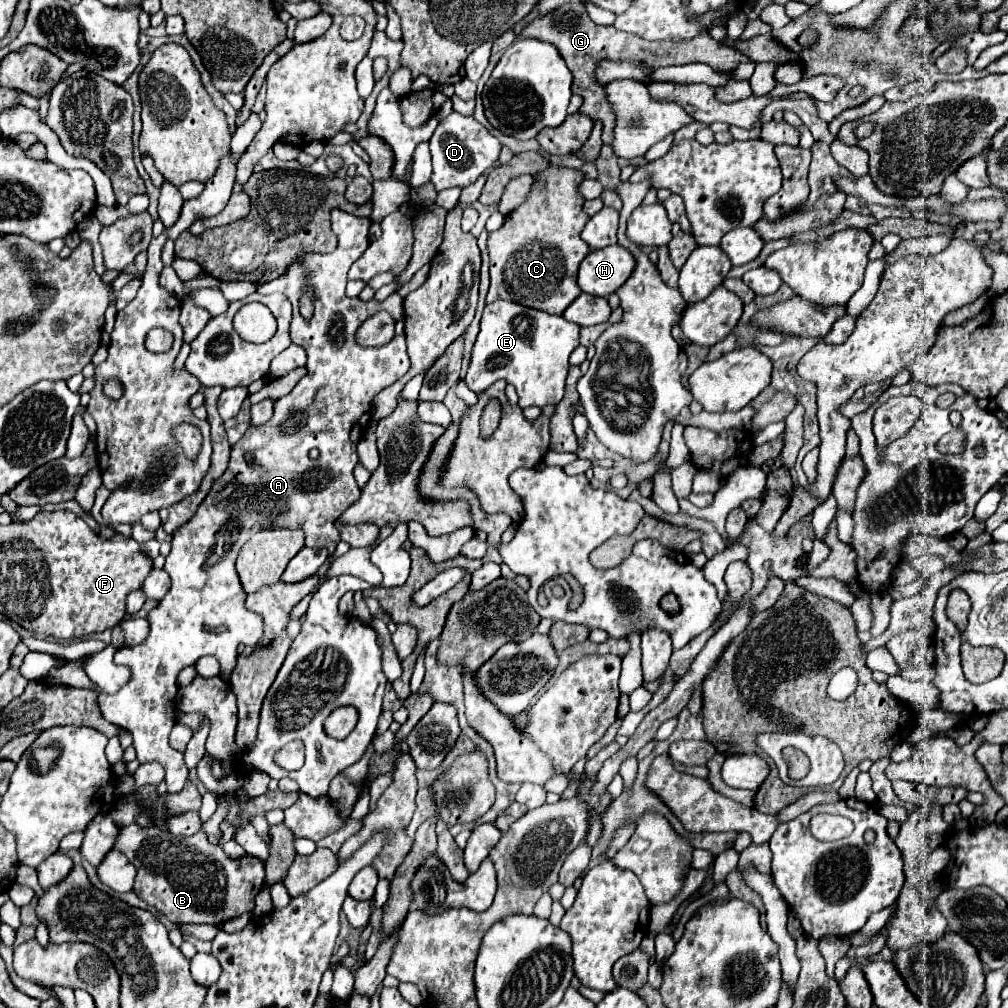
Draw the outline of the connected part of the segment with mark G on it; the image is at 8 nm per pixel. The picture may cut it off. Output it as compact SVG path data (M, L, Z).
M568 2L562 4L560 8L534 18L532 22L526 24L522 30L524 38L538 38L544 42L550 42L558 48L562 58L566 60L566 66L570 68L574 82L572 82L572 92L580 94L584 98L584 104L580 106L580 112L590 116L592 120L602 120L604 122L604 134L602 142L612 144L614 136L614 124L616 124L616 114L612 104L606 98L606 84L596 78L598 64L604 60L612 62L634 62L638 64L646 74L652 74L660 66L670 66L670 64L688 64L688 62L704 62L714 70L732 70L742 62L742 54L730 46L724 46L716 42L712 36L698 36L692 40L644 40L640 36L634 36L630 32L616 30L614 26L598 26L590 20L586 8L582 2Z

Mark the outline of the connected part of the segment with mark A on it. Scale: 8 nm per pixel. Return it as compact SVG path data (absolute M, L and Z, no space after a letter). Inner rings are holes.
M338 208L332 210L332 230L338 236L338 248L332 254L316 254L306 252L298 260L294 260L288 270L272 280L260 284L260 294L270 292L284 292L288 300L292 302L294 314L290 324L290 336L292 342L306 348L308 352L308 374L294 386L294 390L282 400L276 400L274 404L274 416L270 422L262 426L250 426L246 434L232 446L230 464L226 472L214 482L210 494L200 504L198 512L194 514L194 520L188 520L182 528L178 528L172 534L172 550L166 556L164 570L170 574L172 586L168 594L160 600L158 608L154 608L148 614L150 620L150 634L148 638L138 646L122 646L118 648L114 662L126 664L132 668L130 682L118 692L118 694L98 694L98 704L102 710L102 716L116 724L122 730L128 730L134 738L134 748L138 754L138 762L158 762L166 770L166 786L168 792L180 792L184 786L184 780L188 776L188 768L184 764L182 752L174 750L168 744L168 734L172 726L176 724L176 696L178 696L178 684L176 678L182 668L196 664L200 656L212 654L220 662L222 674L230 674L236 666L238 656L238 644L244 646L256 646L264 636L264 618L258 612L252 612L244 606L246 592L240 584L238 572L236 572L236 556L240 552L242 540L240 532L244 528L268 528L268 526L282 526L282 528L296 528L302 526L306 532L306 546L312 548L326 548L330 554L334 554L336 544L340 542L340 532L334 526L336 518L342 516L350 504L354 504L360 498L360 486L356 484L356 478L352 474L358 454L356 444L364 436L372 412L370 404L376 392L382 388L394 384L398 378L406 374L410 368L410 360L407 354L407 346L404 335L395 335L389 344L374 348L360 346L356 342L356 330L362 326L364 320L370 316L388 310L394 320L402 318L402 298L388 296L384 302L378 302L376 298L372 302L362 302L360 298L348 298L346 296L346 272L352 266L354 260L362 256L362 252L370 244L370 218L358 218L354 214L342 212ZM304 272L314 272L312 282L316 286L318 298L316 298L316 310L310 320L302 320L302 314L298 312L298 296L300 296L300 278ZM308 448L318 448L320 456L312 460L308 456Z

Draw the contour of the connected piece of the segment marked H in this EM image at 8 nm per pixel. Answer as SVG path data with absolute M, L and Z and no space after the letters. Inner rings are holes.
M620 244L592 250L580 264L578 286L592 296L610 296L630 278L634 266L634 254Z

